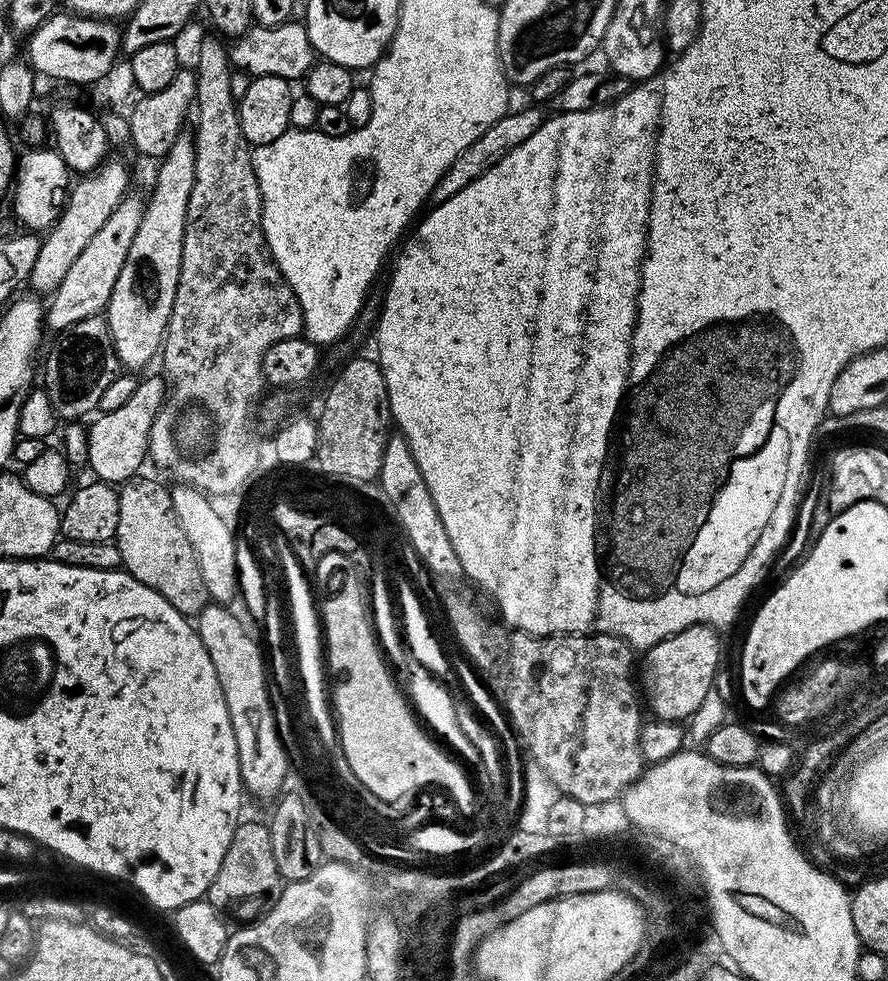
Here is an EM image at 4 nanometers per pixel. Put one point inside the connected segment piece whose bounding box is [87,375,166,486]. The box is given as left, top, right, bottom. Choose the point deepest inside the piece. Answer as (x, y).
(118, 440)

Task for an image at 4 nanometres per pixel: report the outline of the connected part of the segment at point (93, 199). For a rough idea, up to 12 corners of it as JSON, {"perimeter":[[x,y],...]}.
{"perimeter":[[105,159],[67,193],[27,283],[51,294],[129,195],[128,168]]}

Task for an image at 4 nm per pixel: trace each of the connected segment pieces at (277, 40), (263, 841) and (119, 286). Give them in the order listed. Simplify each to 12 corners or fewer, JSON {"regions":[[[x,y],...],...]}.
{"regions":[[[303,23],[256,24],[233,69],[303,81],[318,59]],[[268,824],[236,825],[206,899],[251,917],[281,891]],[[193,133],[159,161],[106,309],[120,363],[157,359],[180,285]]]}

